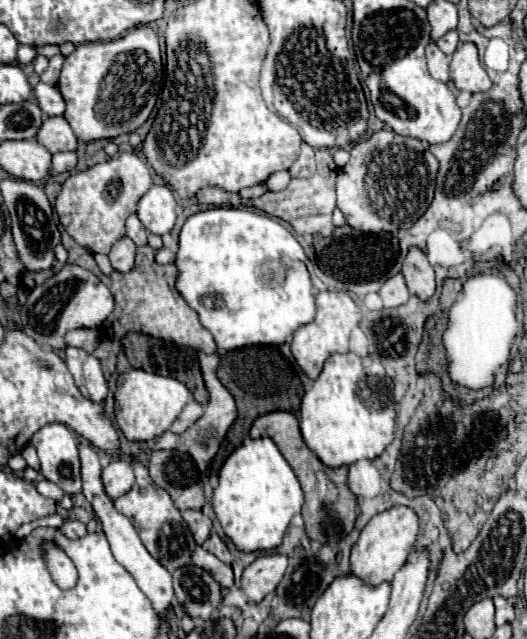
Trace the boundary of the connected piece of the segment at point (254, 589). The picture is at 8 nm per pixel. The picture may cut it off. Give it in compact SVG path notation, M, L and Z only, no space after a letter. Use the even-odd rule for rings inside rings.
M262 555L248 565L240 579L240 587L248 595L248 601L260 603L268 593L272 593L284 577L286 565L286 555Z

